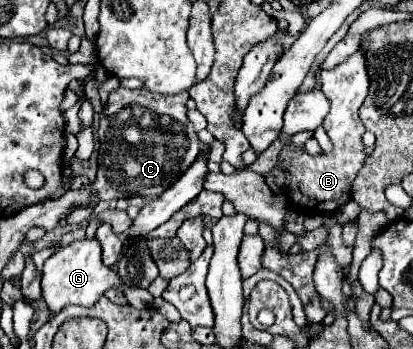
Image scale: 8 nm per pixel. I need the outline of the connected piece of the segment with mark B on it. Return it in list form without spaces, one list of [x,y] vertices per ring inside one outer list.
[[[358,49],[354,55],[350,55],[344,63],[332,69],[322,71],[322,91],[330,99],[330,113],[326,115],[322,127],[326,129],[328,137],[334,143],[334,151],[330,155],[311,156],[304,146],[296,147],[291,139],[284,141],[282,153],[278,156],[278,164],[286,169],[286,185],[290,195],[290,203],[294,203],[294,211],[300,213],[334,213],[340,209],[348,199],[350,199],[350,187],[360,171],[366,155],[362,153],[364,145],[360,141],[362,133],[366,131],[360,117],[358,109],[364,103],[370,87],[370,77],[368,77],[368,67],[366,67],[366,49]]]

